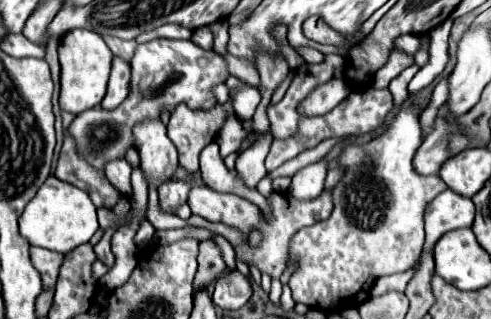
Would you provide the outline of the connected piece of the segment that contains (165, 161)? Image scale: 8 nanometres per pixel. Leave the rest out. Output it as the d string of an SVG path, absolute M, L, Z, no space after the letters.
M140 120L132 128L134 146L140 154L140 164L146 174L148 184L170 180L178 166L178 154L170 138L166 136L166 126L162 120Z

